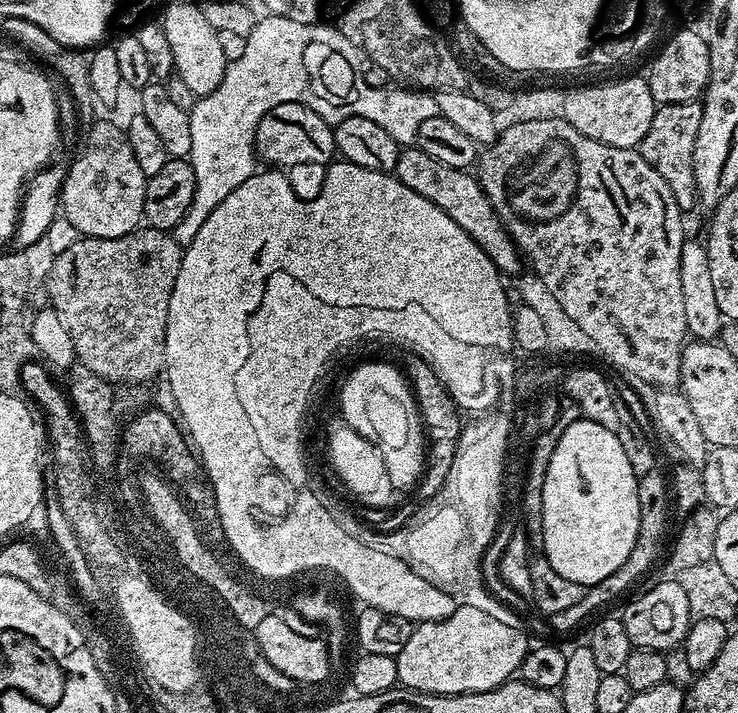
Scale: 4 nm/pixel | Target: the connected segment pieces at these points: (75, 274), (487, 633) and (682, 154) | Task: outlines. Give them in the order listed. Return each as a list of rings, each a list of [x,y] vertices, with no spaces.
[[[141,226],[135,232],[126,234],[122,238],[94,238],[93,236],[76,238],[76,241],[69,248],[64,248],[57,254],[56,261],[53,262],[52,269],[48,272],[48,300],[52,303],[49,305],[51,311],[57,312],[62,318],[62,322],[74,342],[76,360],[79,363],[87,366],[99,378],[108,381],[113,386],[119,386],[119,384],[144,384],[147,380],[154,379],[159,372],[161,375],[165,371],[164,343],[166,342],[166,326],[168,325],[168,307],[174,290],[174,282],[178,278],[181,255],[182,247],[176,241],[175,236],[147,226]]]
[[[459,605],[445,620],[425,620],[413,627],[406,646],[396,655],[398,681],[403,687],[415,692],[435,696],[461,696],[471,692],[489,692],[500,684],[507,684],[519,673],[522,658],[526,658],[530,641],[520,628],[499,620],[496,614],[478,610],[474,606]]]
[[[700,100],[690,102],[674,102],[661,104],[654,114],[654,122],[650,122],[650,130],[646,130],[646,138],[642,138],[639,152],[654,170],[662,177],[662,182],[670,186],[670,194],[674,194],[674,202],[678,202],[681,213],[688,214],[691,208],[697,207],[696,183],[694,182],[694,138],[698,138],[698,125],[702,123],[702,103]]]

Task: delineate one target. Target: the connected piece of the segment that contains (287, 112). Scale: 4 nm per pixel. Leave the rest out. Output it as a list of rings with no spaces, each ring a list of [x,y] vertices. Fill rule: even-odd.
[[[286,102],[282,106],[274,106],[258,122],[254,152],[265,165],[276,170],[289,170],[299,164],[327,165],[337,155],[336,134],[333,125],[322,119],[314,110],[301,104]]]

